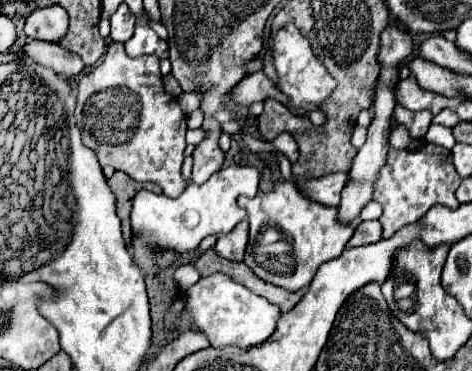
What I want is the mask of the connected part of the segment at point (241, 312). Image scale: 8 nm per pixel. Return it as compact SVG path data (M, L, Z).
M222 272L200 278L194 286L176 294L176 298L184 302L182 314L194 322L198 332L208 336L212 348L224 348L224 346L250 348L272 336L276 320L280 316L274 304L270 304L262 296L248 292L242 284L238 284L236 280L232 280Z

